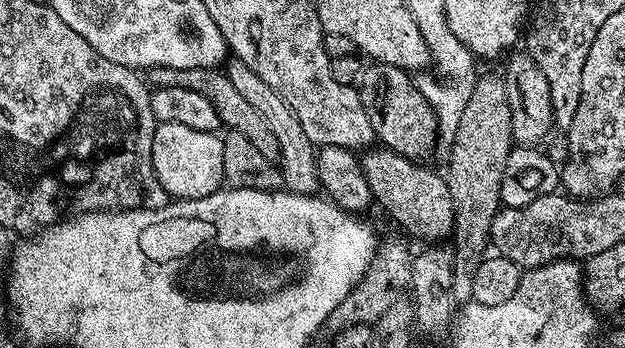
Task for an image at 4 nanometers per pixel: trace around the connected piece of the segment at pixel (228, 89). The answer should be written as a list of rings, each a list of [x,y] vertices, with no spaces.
[[[151,66],[147,70],[147,82],[153,88],[178,86],[179,88],[191,88],[191,92],[199,92],[199,96],[207,96],[207,100],[211,100],[211,105],[215,107],[215,112],[219,112],[222,127],[247,136],[247,140],[251,140],[251,144],[255,144],[255,148],[259,148],[259,152],[263,152],[263,156],[271,159],[277,158],[279,144],[275,140],[271,128],[267,128],[267,120],[263,120],[263,116],[259,116],[259,112],[255,112],[255,108],[251,108],[251,104],[247,104],[245,97],[239,96],[239,91],[235,89],[235,84],[231,84],[231,80],[225,75],[224,69],[183,68],[176,70],[175,68]]]

